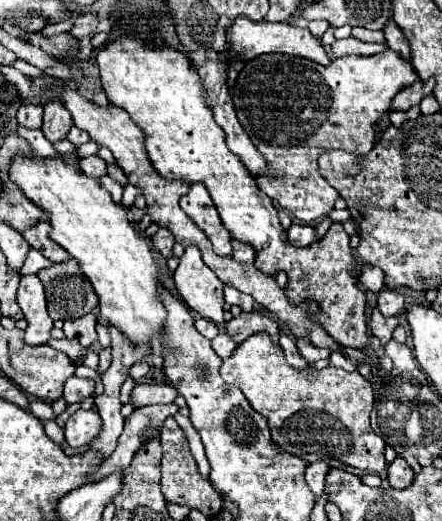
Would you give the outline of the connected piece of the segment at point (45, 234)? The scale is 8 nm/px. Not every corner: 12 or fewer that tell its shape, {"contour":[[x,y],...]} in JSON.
{"contour":[[49,222],[27,228],[23,238],[53,262],[69,260],[49,238]]}

